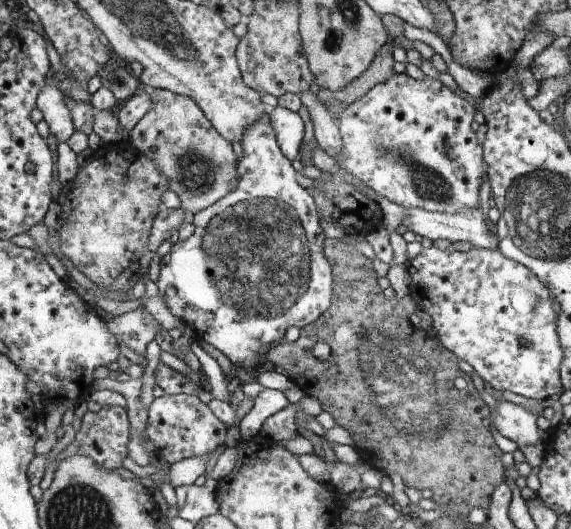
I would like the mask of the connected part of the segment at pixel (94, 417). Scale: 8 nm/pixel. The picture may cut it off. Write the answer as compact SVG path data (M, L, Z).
M103 404L97 412L90 410L82 418L82 426L76 431L74 441L69 447L75 447L75 455L89 455L101 467L116 470L122 467L123 460L128 456L130 442L130 421L128 410L121 406Z

